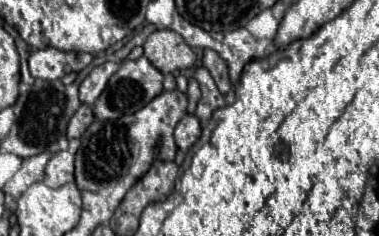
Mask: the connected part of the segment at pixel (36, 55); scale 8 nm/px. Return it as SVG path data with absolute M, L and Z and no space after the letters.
M54 47L36 49L30 53L28 59L30 75L34 79L44 79L44 81L62 79L68 71L68 63L72 63L72 53L62 53Z

